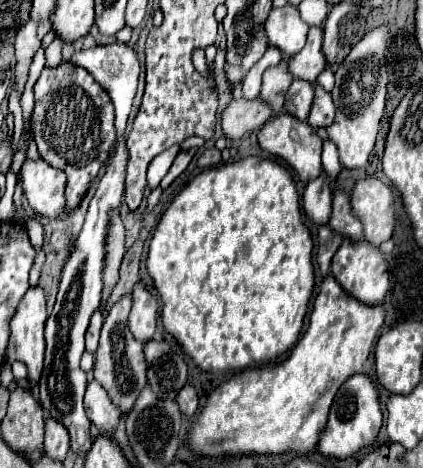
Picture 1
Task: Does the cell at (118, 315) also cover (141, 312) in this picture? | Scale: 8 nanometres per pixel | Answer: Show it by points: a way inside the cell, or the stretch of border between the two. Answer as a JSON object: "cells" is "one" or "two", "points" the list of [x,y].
{"cells":"two","points":[[131,296],[133,303],[132,310],[129,314],[130,331],[135,336],[137,336],[137,338],[139,338],[139,340],[143,344]]}

